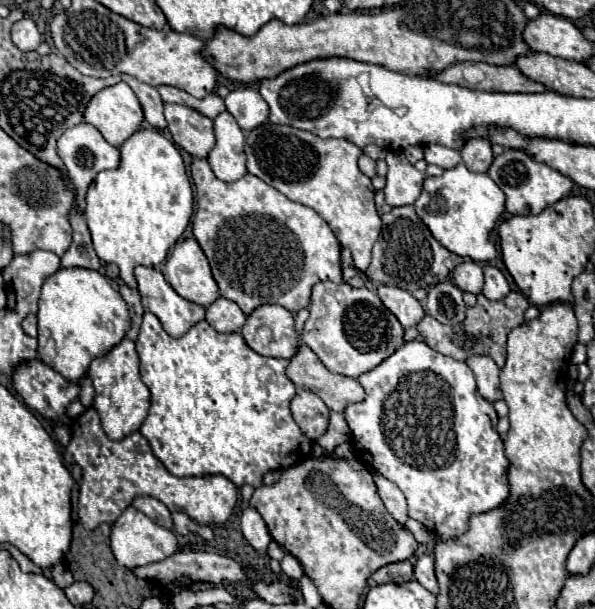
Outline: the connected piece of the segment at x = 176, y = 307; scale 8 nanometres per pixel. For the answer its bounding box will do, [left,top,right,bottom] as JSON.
[134,266,206,338]

